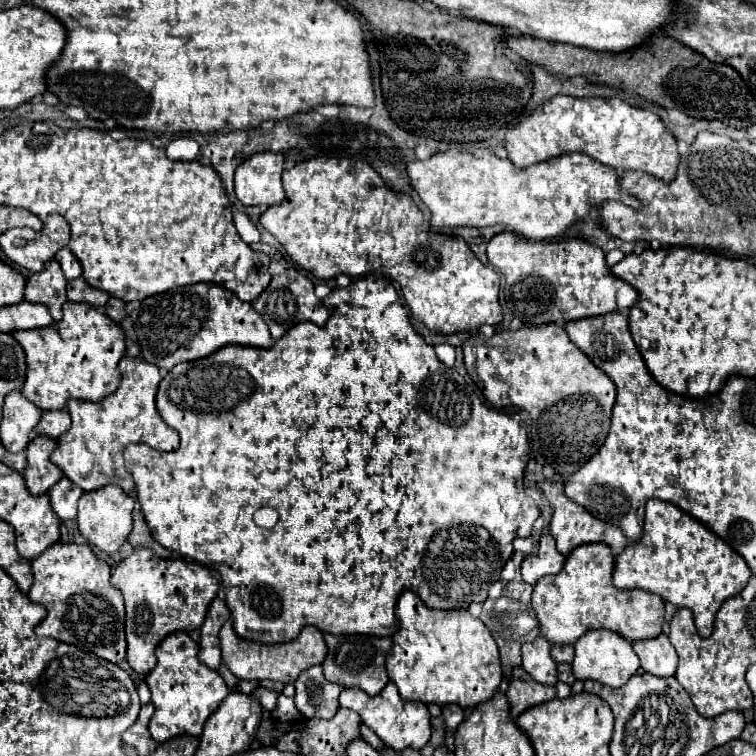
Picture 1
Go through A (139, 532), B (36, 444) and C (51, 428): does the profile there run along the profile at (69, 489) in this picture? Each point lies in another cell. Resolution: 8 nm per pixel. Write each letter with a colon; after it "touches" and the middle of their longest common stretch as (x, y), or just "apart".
A: apart
B: touches (55, 483)
C: apart

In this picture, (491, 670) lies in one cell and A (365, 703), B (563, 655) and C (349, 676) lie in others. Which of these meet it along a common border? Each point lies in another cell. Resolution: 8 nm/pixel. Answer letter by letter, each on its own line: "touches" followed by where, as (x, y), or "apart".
A: touches (402, 696)
B: apart
C: touches (385, 659)

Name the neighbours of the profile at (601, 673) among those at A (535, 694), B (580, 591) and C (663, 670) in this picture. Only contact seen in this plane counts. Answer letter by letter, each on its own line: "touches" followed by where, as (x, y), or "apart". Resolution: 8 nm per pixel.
A: apart
B: touches (604, 629)
C: touches (636, 654)

